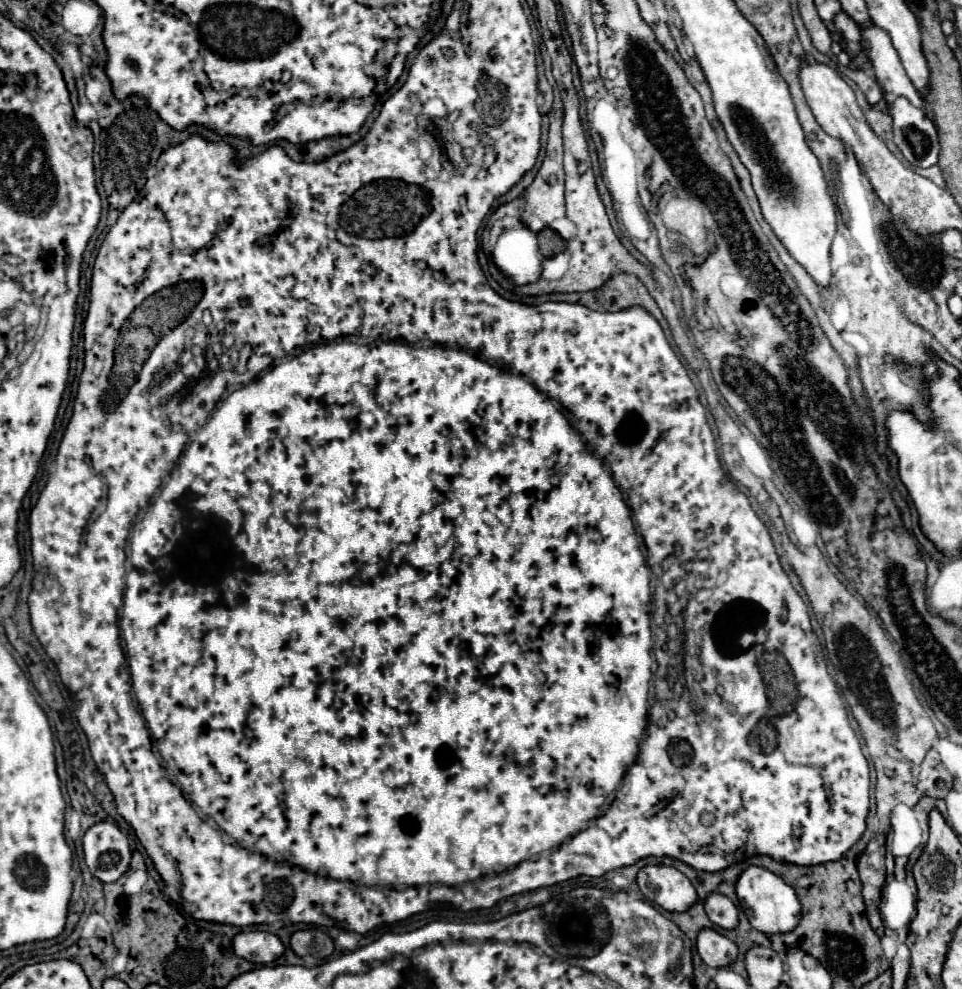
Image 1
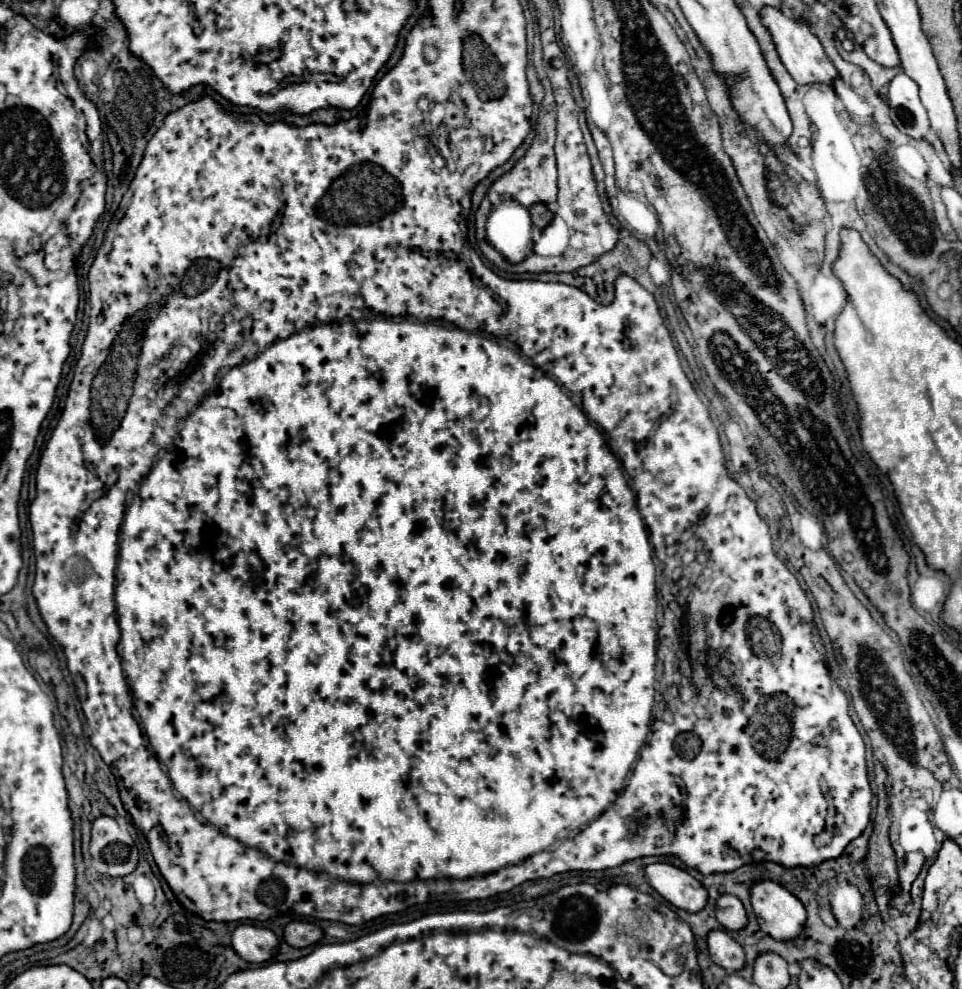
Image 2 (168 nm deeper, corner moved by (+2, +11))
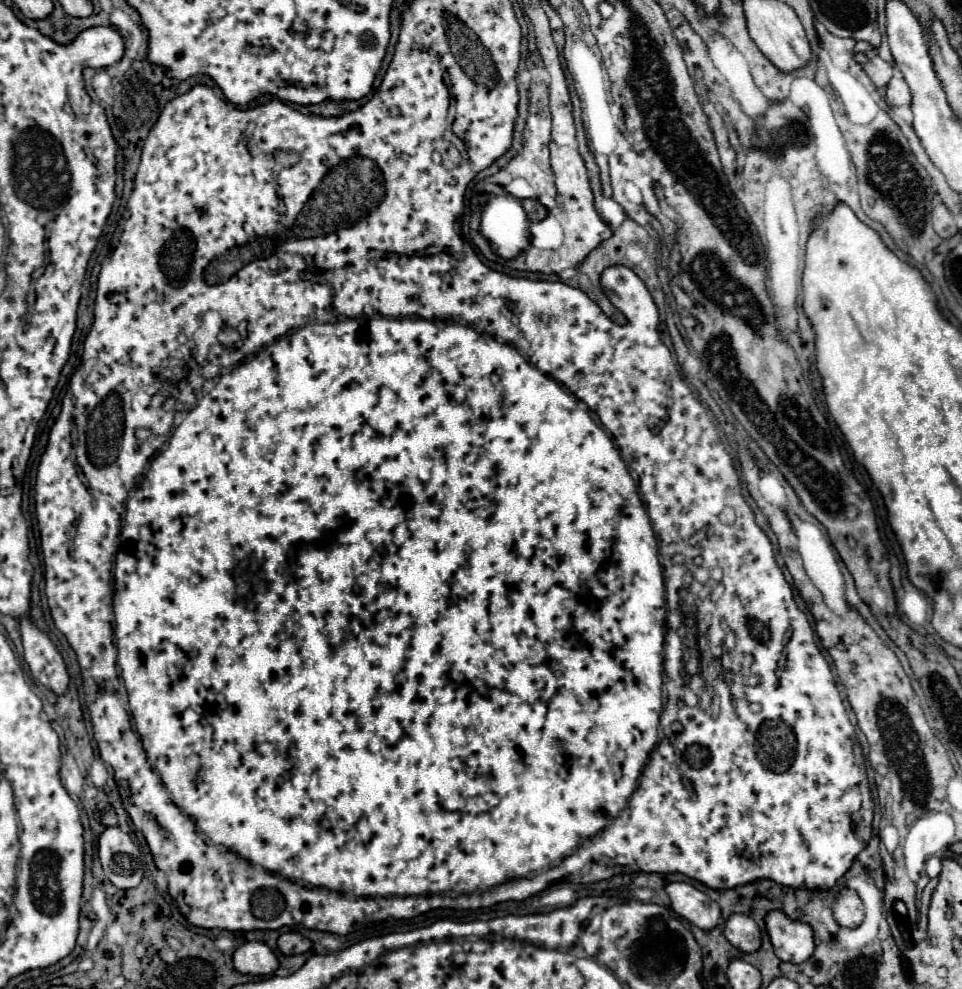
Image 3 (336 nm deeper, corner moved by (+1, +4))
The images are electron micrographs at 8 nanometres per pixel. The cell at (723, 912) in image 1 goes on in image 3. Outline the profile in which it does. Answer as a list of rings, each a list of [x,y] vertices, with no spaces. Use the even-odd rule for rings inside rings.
[[[734,913],[724,923],[724,935],[736,949],[740,949],[744,953],[754,953],[762,945],[760,927],[754,923],[754,919],[740,915],[740,913]]]

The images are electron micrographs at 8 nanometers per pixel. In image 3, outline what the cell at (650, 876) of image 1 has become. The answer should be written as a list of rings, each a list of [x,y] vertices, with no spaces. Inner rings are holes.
[[[668,883],[666,893],[670,895],[672,909],[692,925],[700,929],[714,929],[714,925],[720,923],[718,903],[690,883]]]

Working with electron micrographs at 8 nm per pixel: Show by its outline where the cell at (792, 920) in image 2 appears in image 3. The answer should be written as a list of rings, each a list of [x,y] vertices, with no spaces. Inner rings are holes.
[[[770,911],[766,917],[768,935],[774,945],[774,953],[780,961],[802,963],[814,953],[814,935],[810,925],[792,921],[780,911]]]

